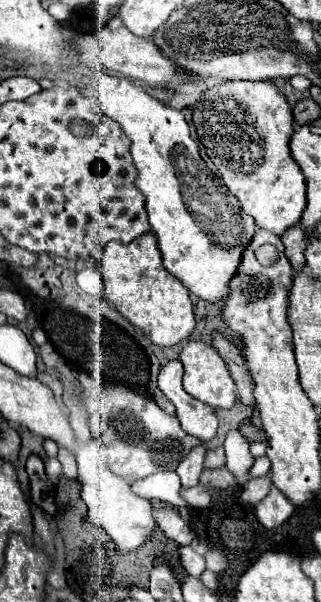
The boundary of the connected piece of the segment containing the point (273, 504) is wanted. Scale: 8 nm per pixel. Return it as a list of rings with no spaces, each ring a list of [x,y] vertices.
[[[272,485],[270,493],[254,507],[254,511],[258,521],[266,529],[274,529],[294,513],[294,505],[290,503],[290,499],[286,499],[286,495],[278,487]]]

